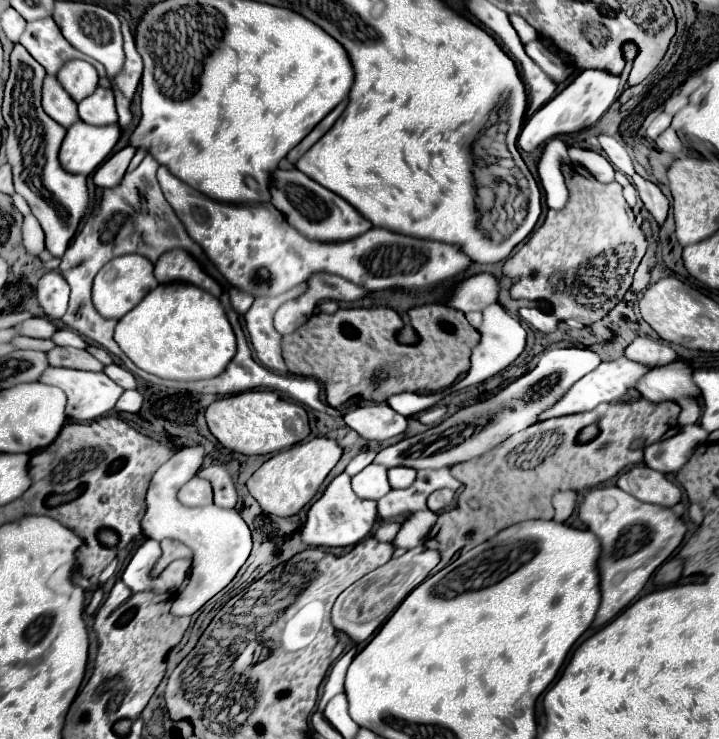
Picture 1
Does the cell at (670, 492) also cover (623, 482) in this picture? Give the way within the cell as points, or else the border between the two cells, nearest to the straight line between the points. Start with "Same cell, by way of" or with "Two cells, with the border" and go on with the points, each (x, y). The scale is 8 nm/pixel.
Same cell, by way of (624, 478)

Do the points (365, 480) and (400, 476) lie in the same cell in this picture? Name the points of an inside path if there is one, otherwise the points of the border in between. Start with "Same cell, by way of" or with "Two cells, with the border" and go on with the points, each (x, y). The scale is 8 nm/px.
Two cells, with the border (389, 468), (388, 477), (390, 485), (392, 486), (392, 490)

